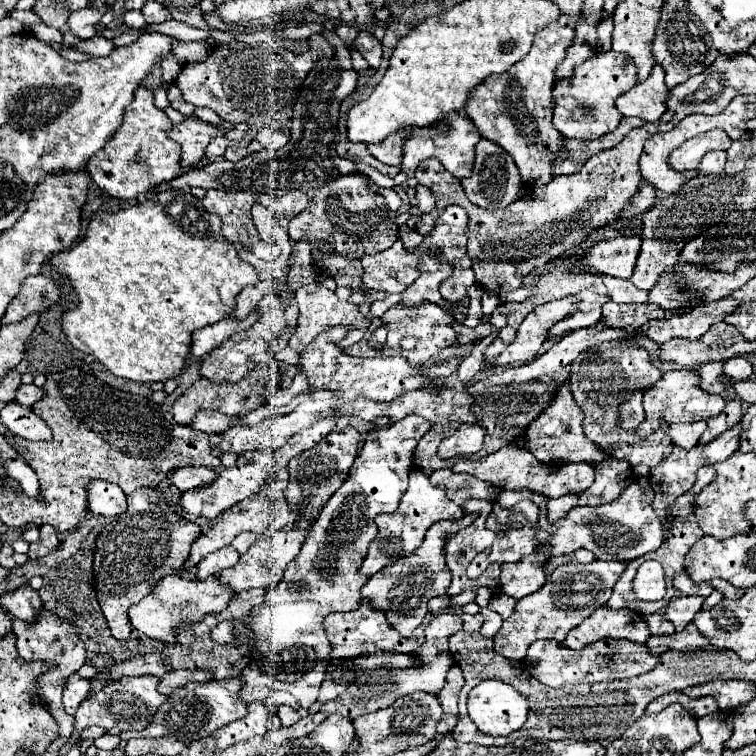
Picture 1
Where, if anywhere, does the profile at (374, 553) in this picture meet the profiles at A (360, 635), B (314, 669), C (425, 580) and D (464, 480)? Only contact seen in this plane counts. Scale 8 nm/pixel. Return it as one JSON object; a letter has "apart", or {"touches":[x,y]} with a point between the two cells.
{"A":"apart","B":{"touches":[377,526]},"C":{"touches":[418,547]},"D":{"touches":[445,492]}}

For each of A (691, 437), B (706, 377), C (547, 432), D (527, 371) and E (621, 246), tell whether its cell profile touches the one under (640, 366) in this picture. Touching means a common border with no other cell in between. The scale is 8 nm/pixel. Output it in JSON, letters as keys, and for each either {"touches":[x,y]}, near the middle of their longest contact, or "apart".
{"A":{"touches":[666,435]},"B":"apart","C":{"touches":[583,420]},"D":{"touches":[592,345]},"E":"apart"}

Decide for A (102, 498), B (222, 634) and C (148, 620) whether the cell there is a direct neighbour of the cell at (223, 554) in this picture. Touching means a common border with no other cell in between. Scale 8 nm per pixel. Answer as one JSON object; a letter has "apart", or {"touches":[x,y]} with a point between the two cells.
{"A":"apart","B":"apart","C":{"touches":[206,577]}}

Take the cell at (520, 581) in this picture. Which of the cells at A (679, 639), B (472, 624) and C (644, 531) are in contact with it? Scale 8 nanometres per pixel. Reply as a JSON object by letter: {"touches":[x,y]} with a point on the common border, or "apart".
{"A":"apart","B":"apart","C":{"touches":[543,553]}}

